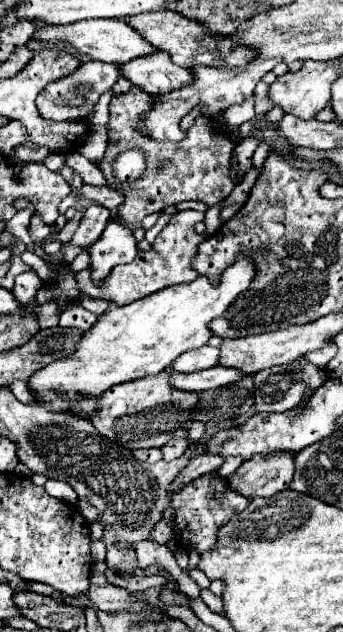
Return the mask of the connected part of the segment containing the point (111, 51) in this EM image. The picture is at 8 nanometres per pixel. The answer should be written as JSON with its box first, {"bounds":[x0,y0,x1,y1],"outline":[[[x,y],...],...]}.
{"bounds":[35,20,159,64],"outline":[[[81,20],[81,22],[69,24],[69,26],[47,26],[39,32],[35,32],[35,38],[43,40],[43,42],[65,40],[67,44],[77,48],[81,54],[87,54],[93,60],[113,62],[113,64],[125,64],[125,62],[131,62],[133,58],[141,58],[145,54],[159,52],[155,46],[149,46],[149,42],[145,42],[145,38],[141,38],[141,34],[137,34],[137,30],[133,30],[123,20]]]}

